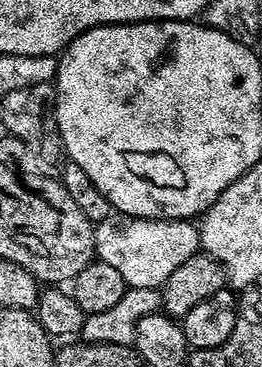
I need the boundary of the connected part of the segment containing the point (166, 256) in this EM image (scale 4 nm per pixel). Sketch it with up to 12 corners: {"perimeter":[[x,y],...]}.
{"perimeter":[[192,220],[95,223],[96,258],[154,290],[200,250]]}

